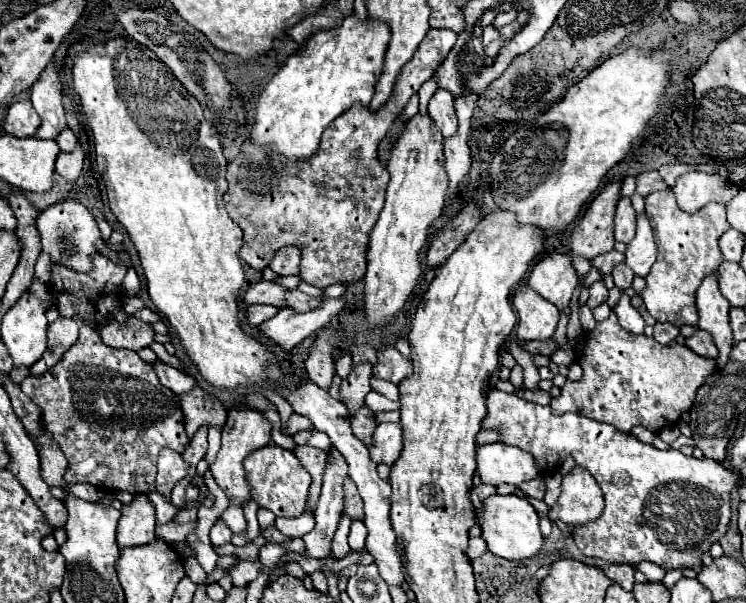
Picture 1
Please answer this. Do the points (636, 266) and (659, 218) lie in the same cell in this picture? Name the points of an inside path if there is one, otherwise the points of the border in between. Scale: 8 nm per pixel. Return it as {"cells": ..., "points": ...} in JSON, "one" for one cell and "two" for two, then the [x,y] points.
{"cells":"two","points":[[645,213],[650,220],[658,248],[656,262],[650,274],[646,275],[645,278]]}

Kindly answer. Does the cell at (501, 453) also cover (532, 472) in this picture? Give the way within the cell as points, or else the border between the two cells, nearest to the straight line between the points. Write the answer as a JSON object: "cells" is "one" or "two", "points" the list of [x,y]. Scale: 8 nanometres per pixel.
{"cells":"one","points":[[516,458]]}

